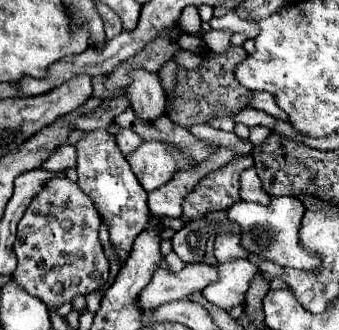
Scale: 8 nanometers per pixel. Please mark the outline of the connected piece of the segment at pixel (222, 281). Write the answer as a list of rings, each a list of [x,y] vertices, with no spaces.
[[[233,260],[233,264],[219,264],[219,280],[215,284],[209,284],[201,294],[209,304],[231,312],[233,306],[243,304],[247,284],[251,284],[251,276],[255,276],[255,272],[257,266],[249,260]]]

